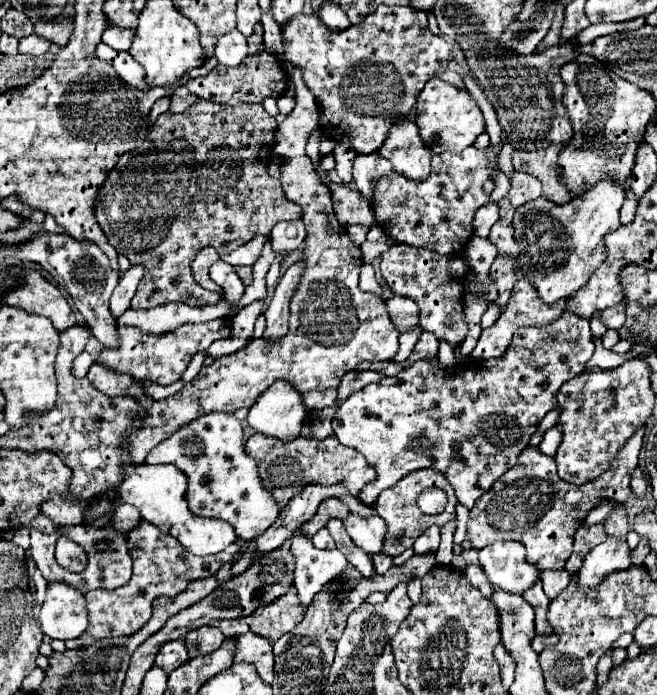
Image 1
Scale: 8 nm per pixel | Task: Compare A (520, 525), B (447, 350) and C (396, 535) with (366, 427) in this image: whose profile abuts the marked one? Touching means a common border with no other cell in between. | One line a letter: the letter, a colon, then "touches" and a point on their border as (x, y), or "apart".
A: touches (499, 477)
B: touches (446, 368)
C: touches (416, 471)

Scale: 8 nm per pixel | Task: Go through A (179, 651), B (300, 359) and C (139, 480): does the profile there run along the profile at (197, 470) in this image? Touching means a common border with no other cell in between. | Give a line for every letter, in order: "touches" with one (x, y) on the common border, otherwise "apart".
A: apart
B: touches (181, 428)
C: touches (187, 499)

